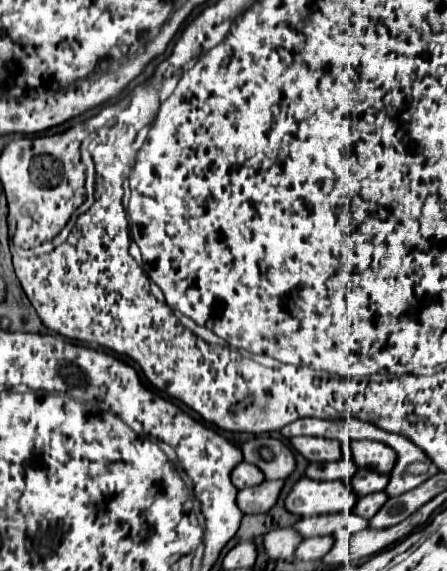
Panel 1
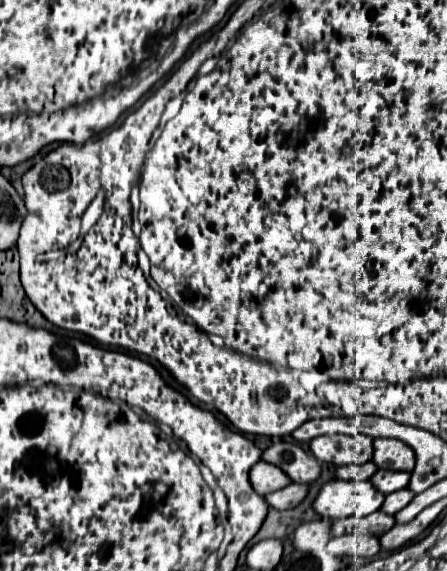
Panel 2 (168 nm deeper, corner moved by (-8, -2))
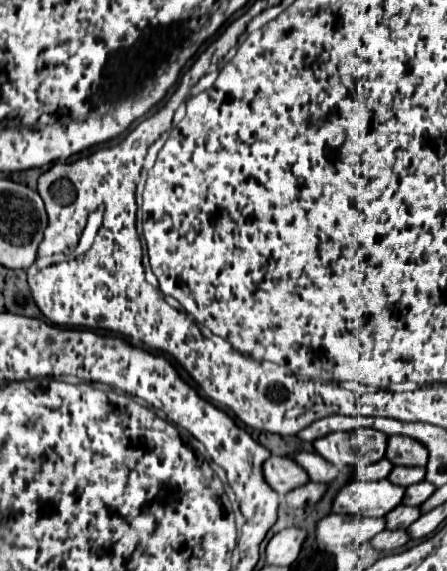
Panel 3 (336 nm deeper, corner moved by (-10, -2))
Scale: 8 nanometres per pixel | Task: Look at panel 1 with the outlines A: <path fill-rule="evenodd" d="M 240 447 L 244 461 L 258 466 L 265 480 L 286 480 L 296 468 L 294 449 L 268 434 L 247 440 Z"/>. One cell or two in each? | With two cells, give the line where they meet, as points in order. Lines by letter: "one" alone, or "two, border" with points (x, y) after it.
A: one

